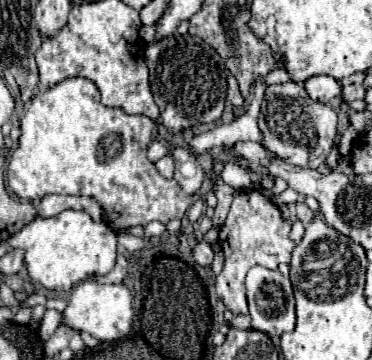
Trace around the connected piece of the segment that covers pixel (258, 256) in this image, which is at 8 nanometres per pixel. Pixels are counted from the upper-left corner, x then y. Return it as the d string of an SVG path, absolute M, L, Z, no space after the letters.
M246 190L234 196L228 218L218 232L218 240L226 262L222 272L216 276L216 294L234 316L248 314L244 278L252 266L262 264L270 270L276 270L280 264L290 264L290 254L296 244L288 238L288 234L290 222L284 220L278 206L266 200L258 190Z

